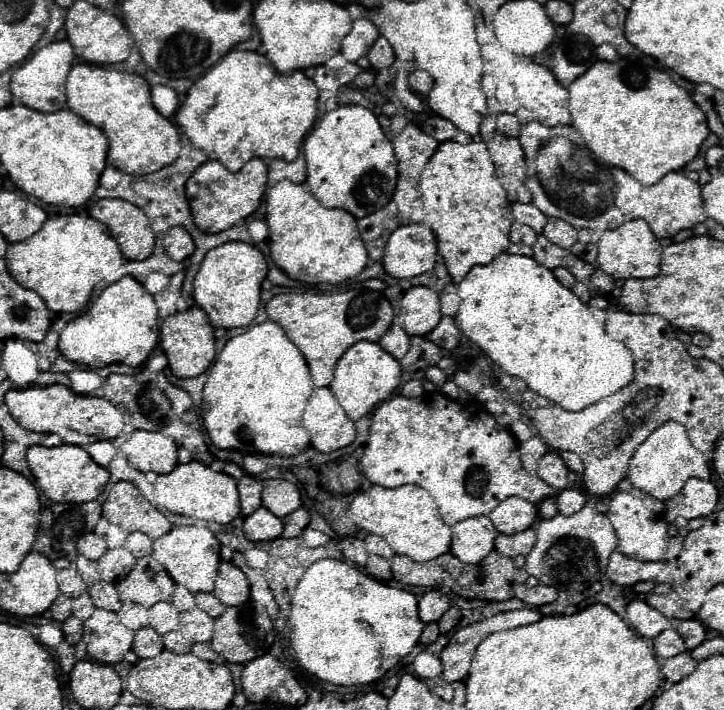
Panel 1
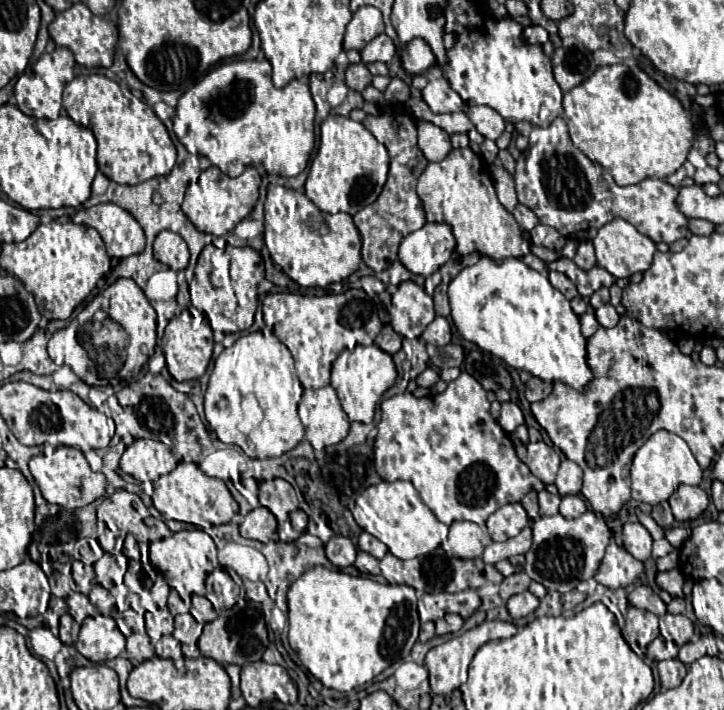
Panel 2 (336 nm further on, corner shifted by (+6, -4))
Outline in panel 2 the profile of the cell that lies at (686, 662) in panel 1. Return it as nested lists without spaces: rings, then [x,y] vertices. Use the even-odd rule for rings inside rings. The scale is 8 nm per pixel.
[[[669,659],[669,661],[661,661],[657,665],[657,671],[659,671],[661,687],[663,689],[673,689],[683,681],[683,677],[687,673],[687,667],[679,659]]]

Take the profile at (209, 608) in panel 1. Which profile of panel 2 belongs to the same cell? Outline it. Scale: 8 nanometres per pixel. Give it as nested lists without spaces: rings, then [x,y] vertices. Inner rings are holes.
[[[193,595],[190,613],[197,622],[208,623],[218,617],[209,599],[199,595]]]

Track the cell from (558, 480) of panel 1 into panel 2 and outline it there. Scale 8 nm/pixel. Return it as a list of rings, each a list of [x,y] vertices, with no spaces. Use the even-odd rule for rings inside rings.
[[[543,441],[527,443],[525,447],[527,447],[527,465],[531,473],[545,485],[555,483],[555,475],[559,471],[559,455],[555,453],[555,449]]]

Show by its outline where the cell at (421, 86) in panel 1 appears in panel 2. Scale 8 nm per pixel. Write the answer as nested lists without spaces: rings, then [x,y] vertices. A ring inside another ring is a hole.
[[[445,77],[429,79],[427,87],[421,91],[421,97],[433,113],[453,113],[453,111],[465,109],[463,99],[451,89],[451,85]]]

